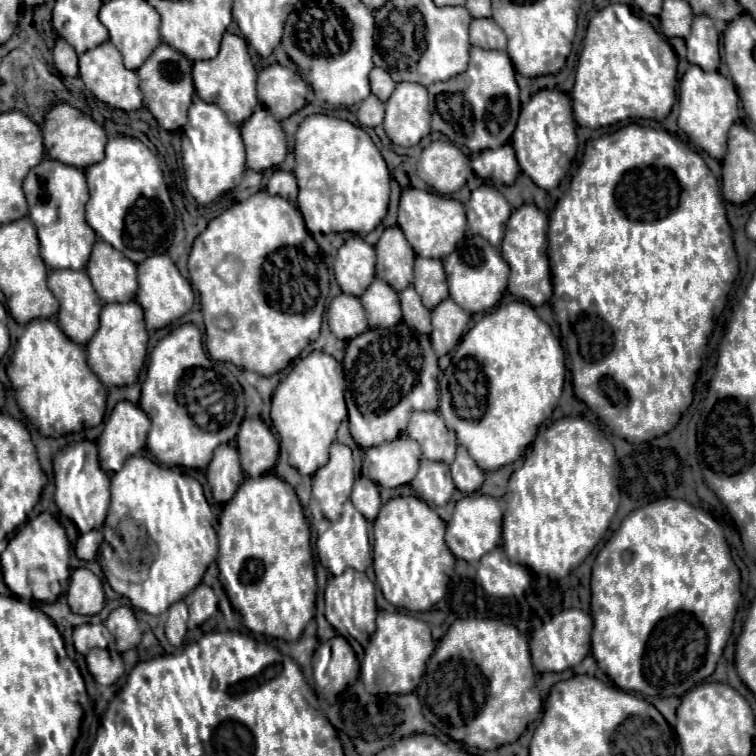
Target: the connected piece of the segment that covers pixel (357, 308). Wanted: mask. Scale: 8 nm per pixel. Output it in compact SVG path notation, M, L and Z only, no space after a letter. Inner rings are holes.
M344 293L334 297L332 303L328 305L328 325L330 325L330 331L344 341L368 329L366 313L360 299Z

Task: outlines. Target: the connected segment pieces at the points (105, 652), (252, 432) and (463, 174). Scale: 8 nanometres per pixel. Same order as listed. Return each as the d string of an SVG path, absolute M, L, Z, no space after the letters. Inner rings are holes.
M94 648L86 655L88 671L94 675L96 683L100 685L112 685L124 673L124 665L121 655L107 648Z
M258 417L244 419L238 431L240 465L250 477L260 477L276 465L278 439Z
M432 141L418 161L418 177L442 195L458 191L470 173L468 157L446 141Z

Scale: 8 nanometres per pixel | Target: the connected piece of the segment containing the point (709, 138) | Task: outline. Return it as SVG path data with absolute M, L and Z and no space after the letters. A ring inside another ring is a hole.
M690 65L680 79L680 115L678 127L690 137L690 141L704 149L712 159L722 161L726 153L728 129L738 117L738 93L730 79L722 73L706 73L698 65Z

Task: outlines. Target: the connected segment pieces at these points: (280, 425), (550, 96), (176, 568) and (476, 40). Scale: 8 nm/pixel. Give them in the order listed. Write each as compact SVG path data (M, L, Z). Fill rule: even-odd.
M312 351L300 359L272 395L272 425L278 431L280 447L288 453L288 463L302 475L312 475L328 463L328 447L336 439L340 423L348 417L344 393L346 381L340 363L324 353Z
M542 89L522 107L516 131L512 135L512 147L520 169L542 189L550 191L558 187L568 171L570 161L576 155L576 123L572 117L572 103L566 93Z
M134 455L124 463L120 473L112 475L110 493L112 499L100 546L105 577L112 589L132 601L136 609L160 615L172 605L172 601L184 599L202 581L204 571L218 555L218 539L212 525L214 515L202 485L187 473L154 463L148 457Z
M472 19L470 43L482 49L506 49L504 31L492 19Z

